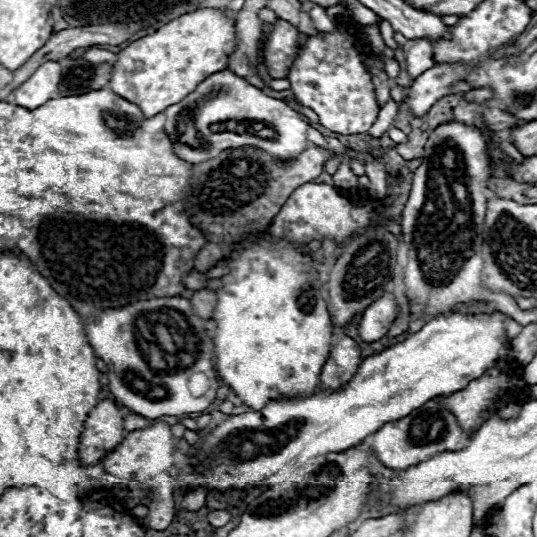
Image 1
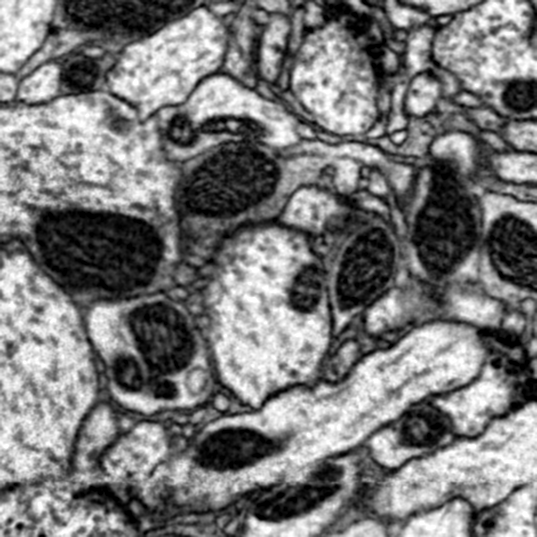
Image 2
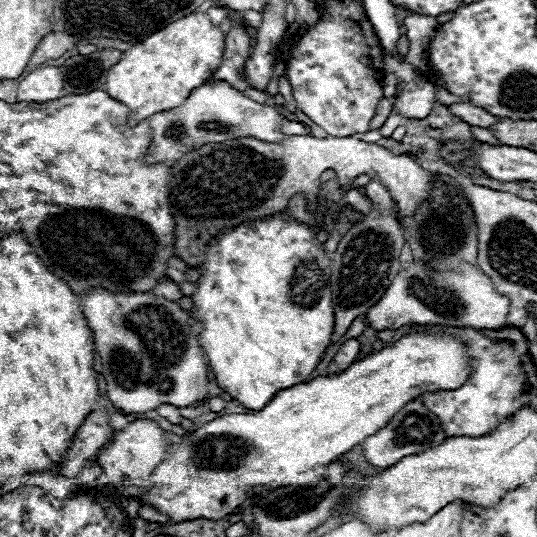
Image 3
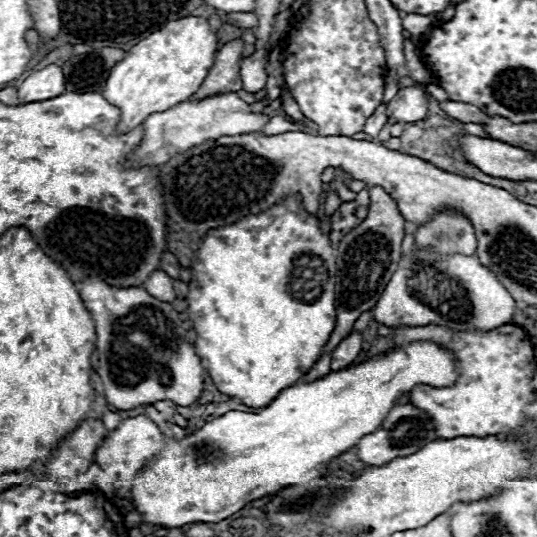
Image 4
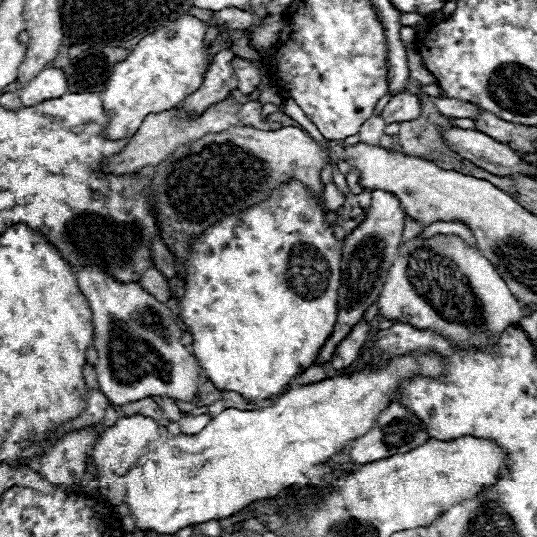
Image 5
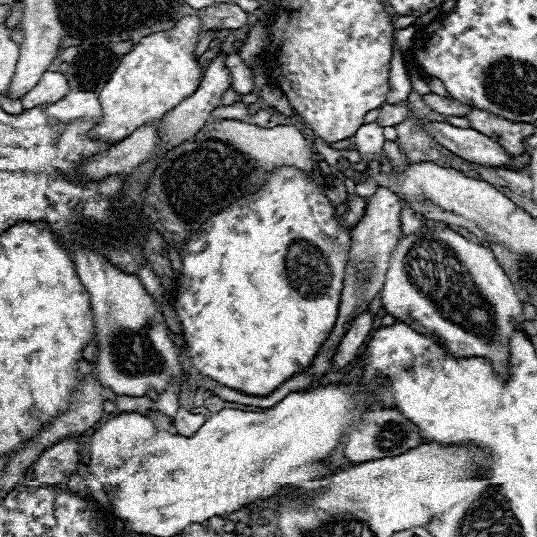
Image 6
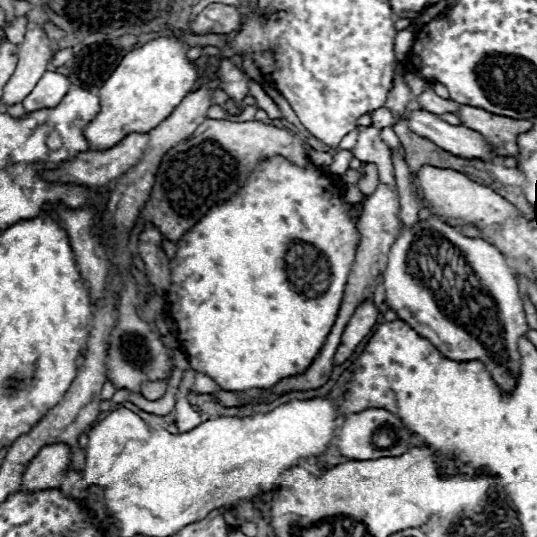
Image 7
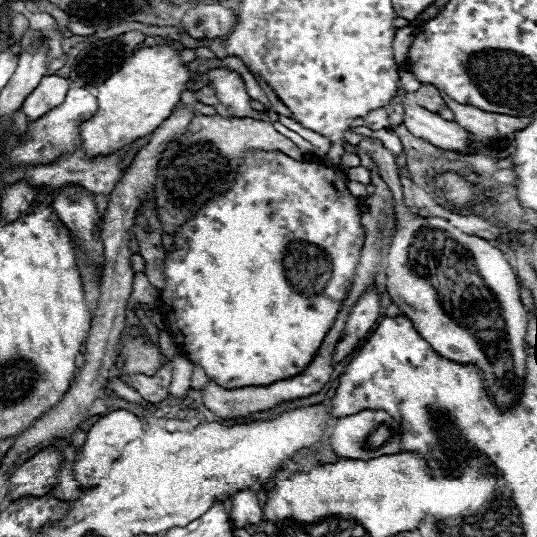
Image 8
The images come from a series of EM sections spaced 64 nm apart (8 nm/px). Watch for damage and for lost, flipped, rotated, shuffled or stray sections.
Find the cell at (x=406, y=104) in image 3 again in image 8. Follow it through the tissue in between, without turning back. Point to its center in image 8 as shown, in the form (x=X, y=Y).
(x=377, y=120)

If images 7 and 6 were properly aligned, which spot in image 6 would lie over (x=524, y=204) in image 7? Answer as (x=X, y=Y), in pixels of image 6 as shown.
(x=524, y=204)

